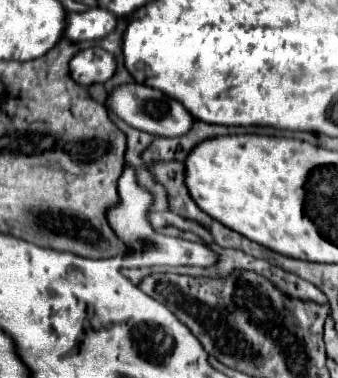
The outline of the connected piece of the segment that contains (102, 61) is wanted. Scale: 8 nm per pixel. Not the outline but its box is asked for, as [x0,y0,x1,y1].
[70,47,114,85]

